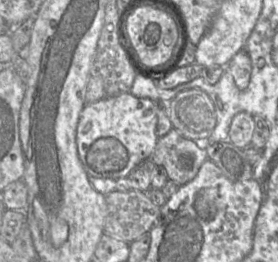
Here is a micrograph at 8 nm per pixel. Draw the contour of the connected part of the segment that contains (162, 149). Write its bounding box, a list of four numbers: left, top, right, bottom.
[151,128,208,186]

